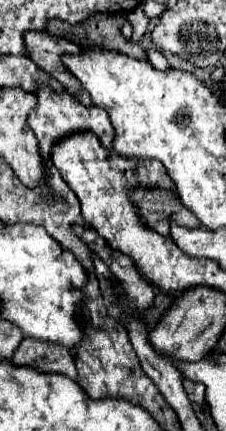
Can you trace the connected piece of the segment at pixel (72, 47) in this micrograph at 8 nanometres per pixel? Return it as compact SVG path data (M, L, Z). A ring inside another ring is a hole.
M30 31L24 35L24 41L30 51L28 57L32 57L32 61L36 61L36 65L40 65L46 73L56 77L68 93L74 93L78 97L82 87L78 79L64 67L62 57L80 53L80 47L66 39L52 37L48 31Z

